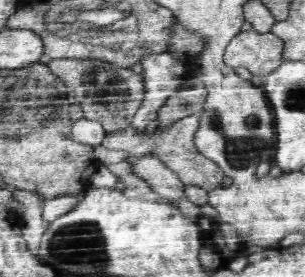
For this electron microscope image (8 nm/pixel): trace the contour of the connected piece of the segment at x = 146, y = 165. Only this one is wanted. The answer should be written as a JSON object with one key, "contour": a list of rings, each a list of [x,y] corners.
{"contour":[[[143,156],[142,160],[134,162],[133,169],[135,174],[141,177],[150,185],[152,191],[159,193],[169,203],[174,203],[180,199],[185,199],[186,186],[179,180],[171,169],[153,156]]]}

